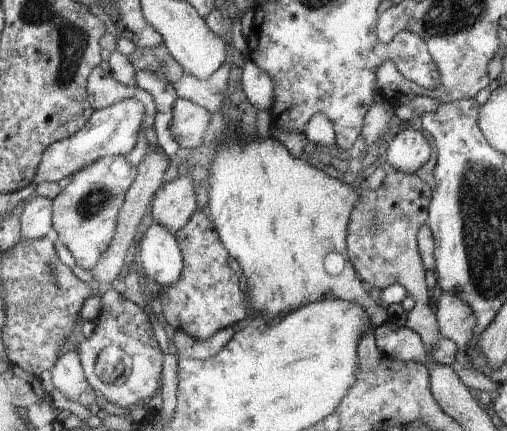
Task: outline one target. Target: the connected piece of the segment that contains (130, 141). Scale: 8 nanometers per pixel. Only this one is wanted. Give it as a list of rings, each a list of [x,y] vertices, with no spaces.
[[[122,100],[110,108],[94,111],[80,132],[76,132],[70,138],[56,141],[44,150],[32,183],[35,185],[43,182],[58,183],[62,178],[74,176],[78,170],[86,168],[88,164],[100,158],[132,152],[141,131],[142,120],[144,120],[144,106],[139,100]]]

